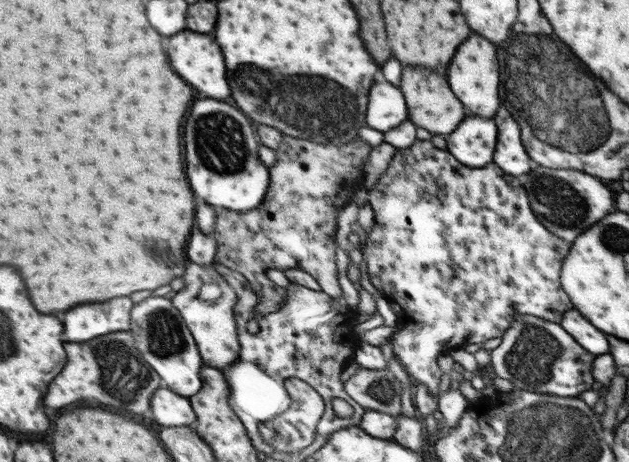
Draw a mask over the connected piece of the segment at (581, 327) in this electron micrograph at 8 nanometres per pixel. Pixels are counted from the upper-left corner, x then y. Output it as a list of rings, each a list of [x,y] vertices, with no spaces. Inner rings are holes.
[[[577,310],[565,312],[560,325],[569,330],[569,334],[573,334],[573,338],[577,338],[577,342],[581,342],[581,346],[585,346],[585,350],[589,350],[591,354],[609,352],[607,336],[599,332],[593,324],[589,324]]]

